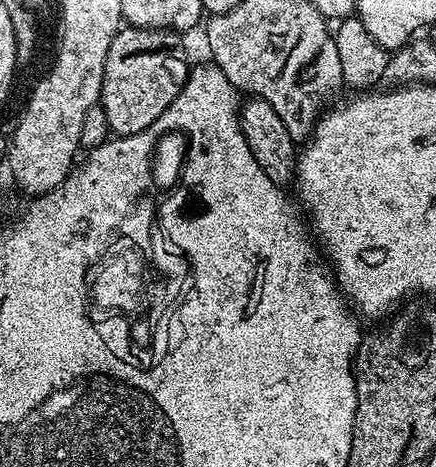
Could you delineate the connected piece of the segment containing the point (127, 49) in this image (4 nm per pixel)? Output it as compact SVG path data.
M125 25L114 36L110 52L106 52L106 68L102 72L99 106L106 112L109 131L113 135L125 138L142 128L150 128L166 108L178 96L178 92L188 79L190 61L184 46L180 43L181 35L175 30L147 30L141 26Z

